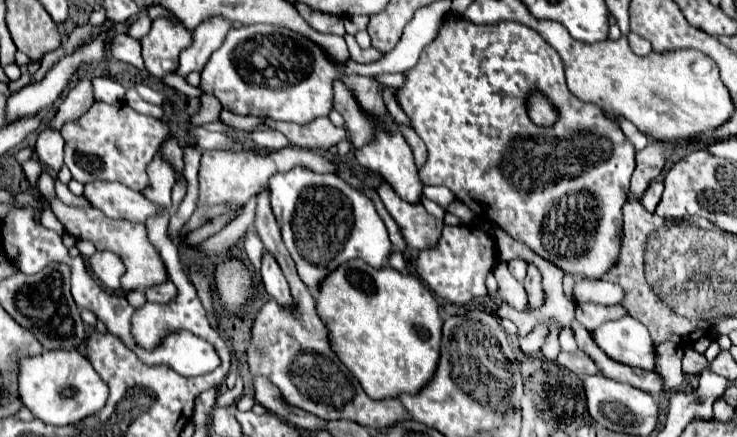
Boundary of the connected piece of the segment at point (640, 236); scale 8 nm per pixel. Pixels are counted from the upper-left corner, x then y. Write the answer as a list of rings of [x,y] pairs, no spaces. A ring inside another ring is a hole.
[[[627,200],[627,204],[623,206],[623,218],[625,218],[625,226],[623,226],[623,246],[621,246],[621,256],[619,256],[619,264],[615,268],[611,268],[603,280],[611,280],[617,282],[625,288],[625,300],[623,306],[629,310],[629,314],[643,322],[643,326],[647,326],[647,330],[651,332],[651,338],[655,344],[661,342],[675,342],[675,344],[683,344],[683,336],[691,334],[691,344],[701,338],[705,334],[707,328],[703,328],[701,324],[697,326],[697,322],[689,320],[689,318],[681,318],[675,310],[669,310],[669,306],[665,306],[665,302],[661,302],[661,298],[657,298],[657,294],[653,292],[653,288],[649,286],[649,282],[645,282],[645,262],[643,262],[643,254],[645,254],[645,246],[649,240],[649,222],[653,222],[653,214],[649,214],[641,202],[637,200]]]

